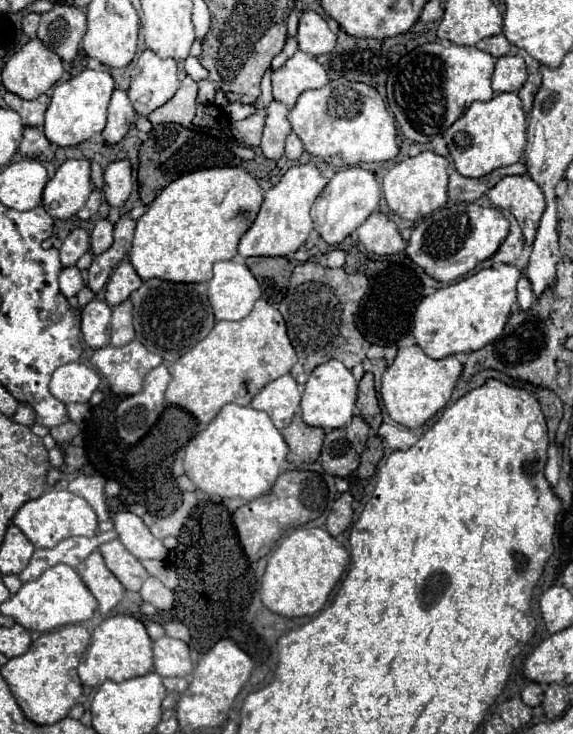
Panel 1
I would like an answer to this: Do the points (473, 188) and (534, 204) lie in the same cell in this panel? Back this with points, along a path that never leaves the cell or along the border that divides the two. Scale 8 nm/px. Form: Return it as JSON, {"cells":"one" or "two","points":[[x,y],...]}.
{"cells":"two","points":[[484,199],[485,194],[502,177],[527,174]]}

